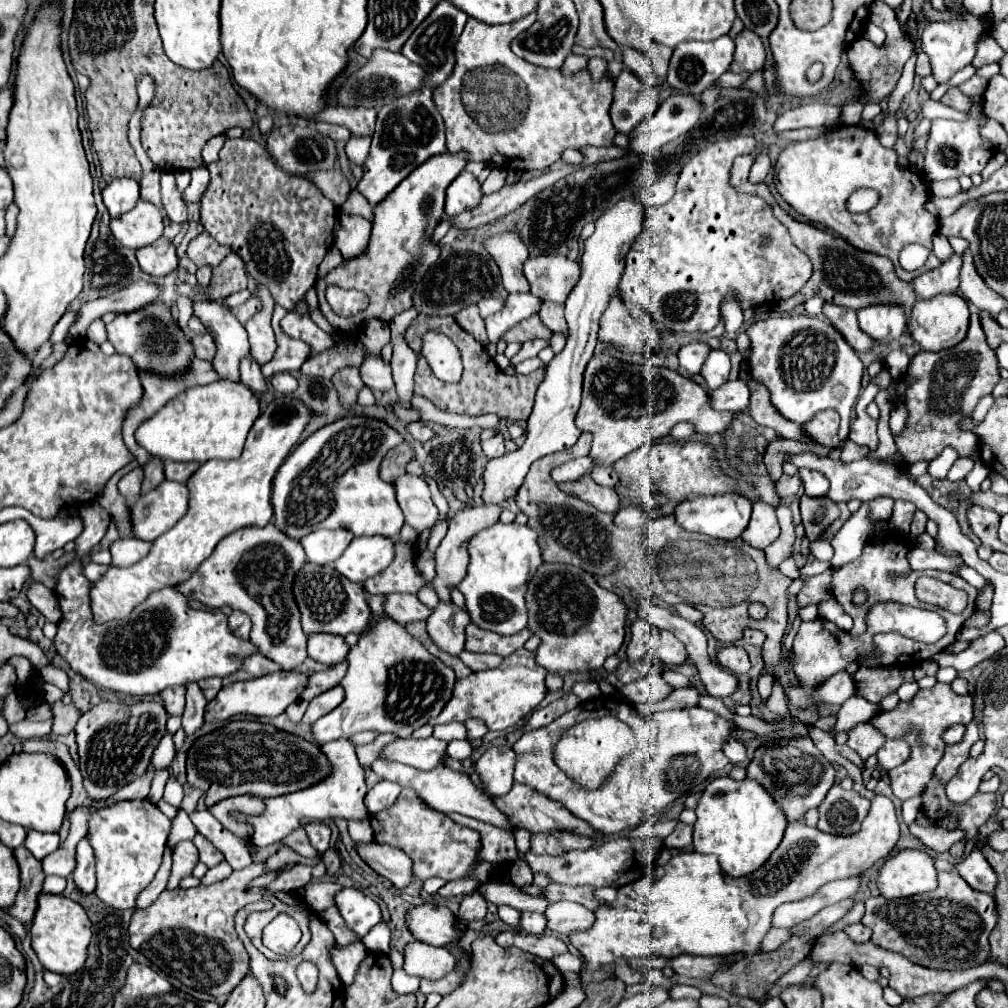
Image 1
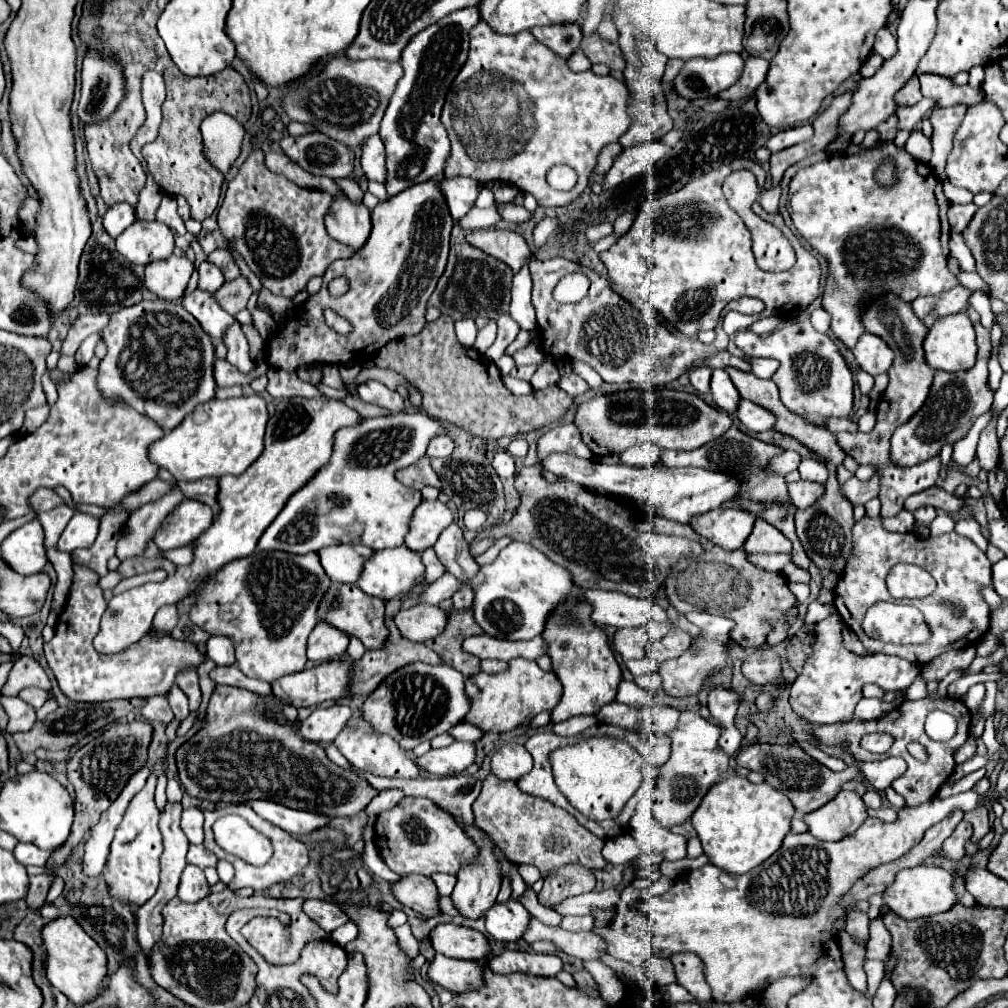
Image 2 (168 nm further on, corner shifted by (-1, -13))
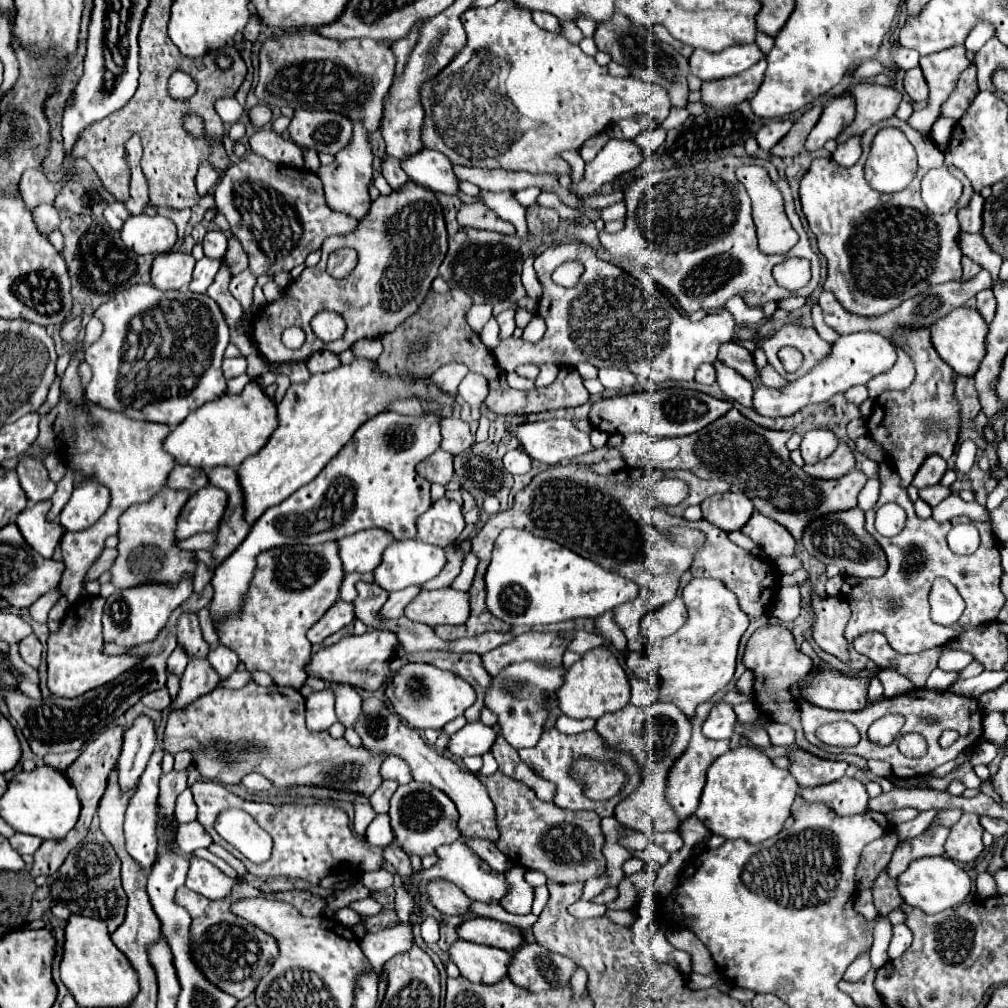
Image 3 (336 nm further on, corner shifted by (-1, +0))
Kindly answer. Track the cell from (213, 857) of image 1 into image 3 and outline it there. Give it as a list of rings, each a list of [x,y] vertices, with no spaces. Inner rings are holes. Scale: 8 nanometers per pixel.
[[[193,821],[193,823],[185,823],[179,825],[177,831],[177,847],[181,851],[181,855],[191,855],[195,849],[199,847],[209,847],[213,843],[213,839],[209,837],[209,833],[203,829],[201,823]]]

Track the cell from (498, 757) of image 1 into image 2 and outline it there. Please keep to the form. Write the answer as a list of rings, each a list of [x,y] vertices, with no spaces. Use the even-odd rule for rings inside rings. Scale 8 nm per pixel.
[[[509,742],[495,750],[491,758],[491,774],[499,780],[517,780],[533,768],[533,758],[523,744]]]

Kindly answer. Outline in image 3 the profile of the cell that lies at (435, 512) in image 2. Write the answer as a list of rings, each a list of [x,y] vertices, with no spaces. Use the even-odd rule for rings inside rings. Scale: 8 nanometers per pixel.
[[[437,499],[431,503],[431,507],[417,519],[417,539],[447,547],[451,545],[459,533],[465,529],[465,521],[461,515],[461,507],[453,499]],[[435,525],[441,525],[441,529],[435,529]]]

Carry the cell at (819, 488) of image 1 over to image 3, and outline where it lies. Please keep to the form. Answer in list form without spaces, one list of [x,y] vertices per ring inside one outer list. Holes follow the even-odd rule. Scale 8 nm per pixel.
[[[815,429],[803,435],[801,441],[801,455],[805,459],[805,463],[817,463],[825,457],[829,457],[835,449],[837,449],[839,441],[831,431],[823,431],[823,429]]]

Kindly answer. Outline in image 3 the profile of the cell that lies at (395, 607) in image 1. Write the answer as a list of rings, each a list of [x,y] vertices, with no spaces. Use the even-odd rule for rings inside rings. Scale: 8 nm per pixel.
[[[451,587],[421,591],[407,607],[405,617],[429,627],[461,625],[469,617],[469,595]]]

